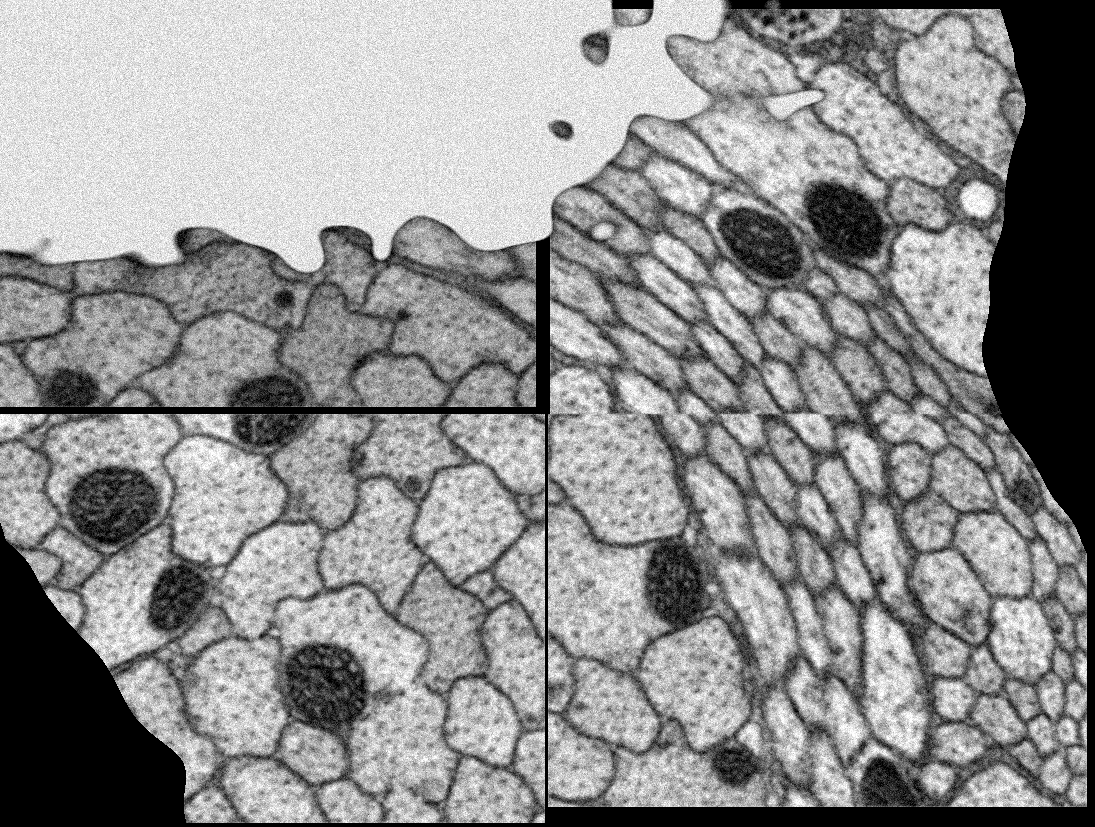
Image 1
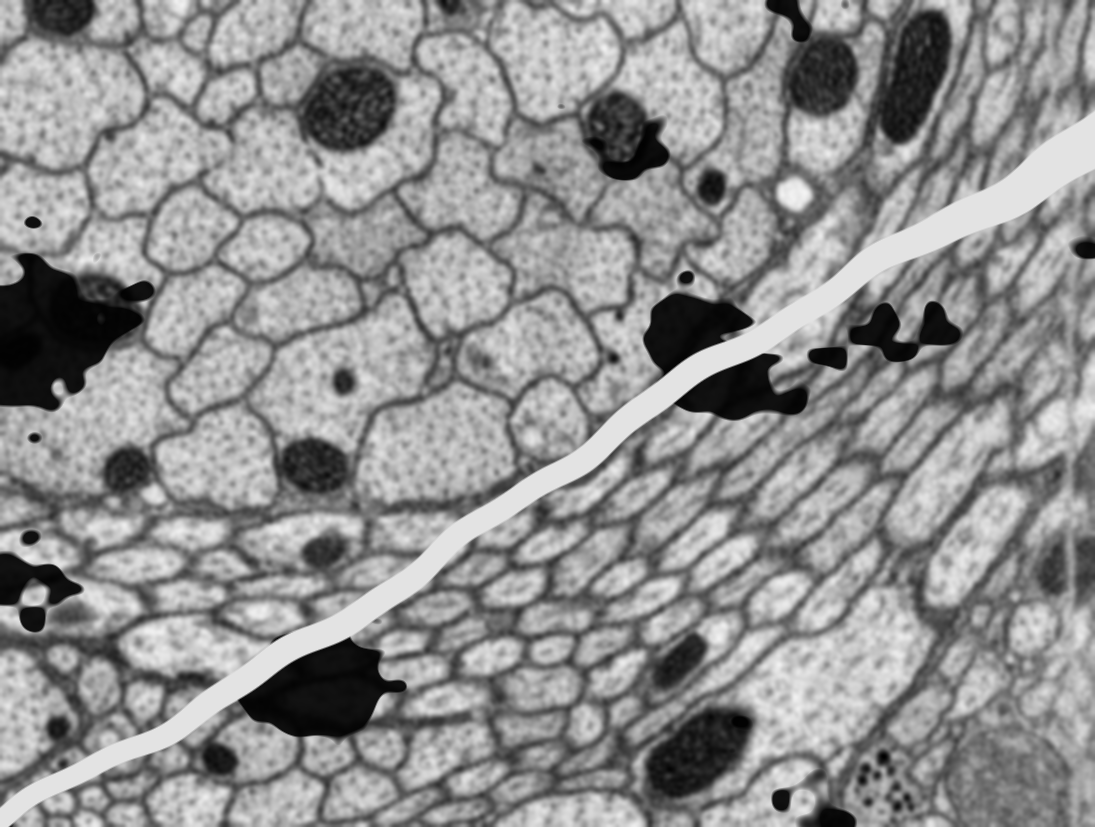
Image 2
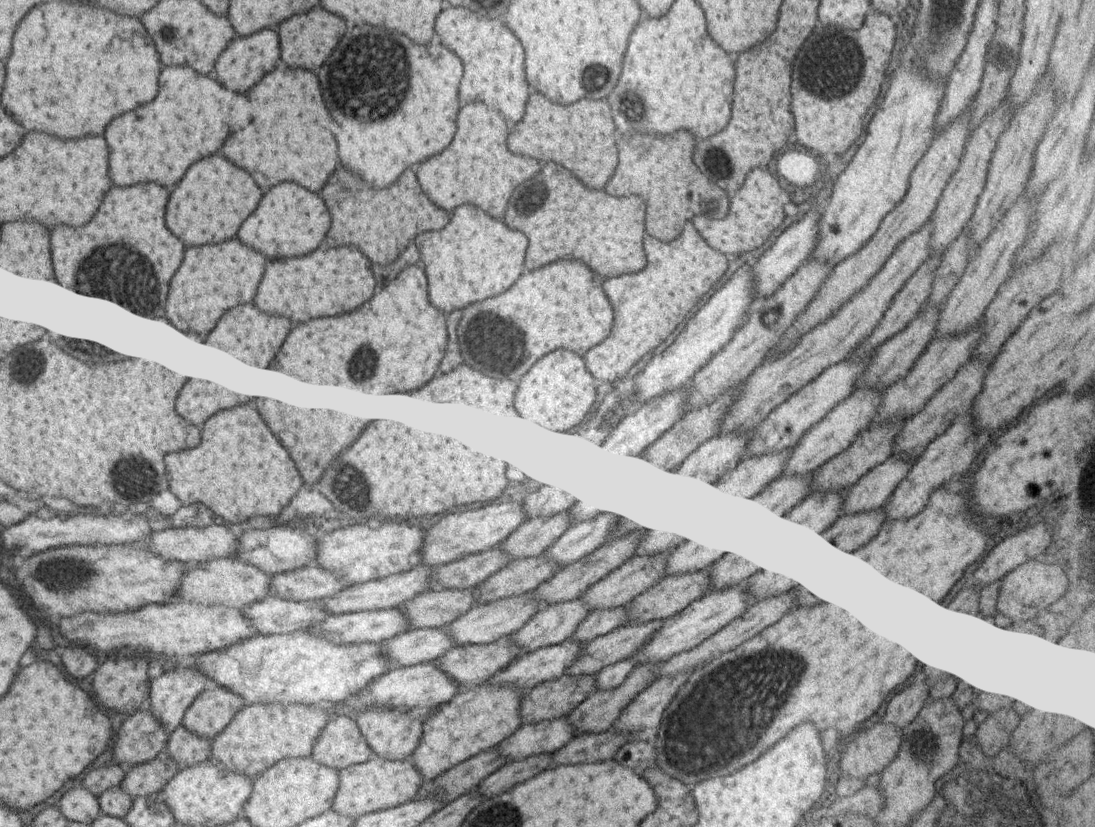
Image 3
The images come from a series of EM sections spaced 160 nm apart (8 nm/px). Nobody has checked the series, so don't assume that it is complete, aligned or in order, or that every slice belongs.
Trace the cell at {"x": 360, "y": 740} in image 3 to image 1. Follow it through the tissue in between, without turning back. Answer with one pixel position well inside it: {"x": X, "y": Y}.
{"x": 929, "y": 521}

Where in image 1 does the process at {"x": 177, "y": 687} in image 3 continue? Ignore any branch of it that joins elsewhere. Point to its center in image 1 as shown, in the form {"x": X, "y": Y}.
{"x": 953, "y": 697}

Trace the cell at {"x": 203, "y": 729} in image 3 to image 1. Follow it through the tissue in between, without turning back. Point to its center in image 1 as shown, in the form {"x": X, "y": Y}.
{"x": 947, "y": 655}

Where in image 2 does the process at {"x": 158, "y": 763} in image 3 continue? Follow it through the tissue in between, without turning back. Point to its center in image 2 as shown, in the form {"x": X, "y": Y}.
{"x": 135, "y": 787}

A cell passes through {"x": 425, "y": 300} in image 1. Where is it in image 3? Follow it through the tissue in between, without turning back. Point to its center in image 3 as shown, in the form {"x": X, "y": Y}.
{"x": 648, "y": 305}

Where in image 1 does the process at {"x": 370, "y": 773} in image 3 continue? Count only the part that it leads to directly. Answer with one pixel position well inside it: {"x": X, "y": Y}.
{"x": 965, "y": 484}

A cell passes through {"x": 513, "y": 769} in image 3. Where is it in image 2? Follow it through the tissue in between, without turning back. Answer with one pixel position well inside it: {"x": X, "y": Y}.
{"x": 462, "y": 811}

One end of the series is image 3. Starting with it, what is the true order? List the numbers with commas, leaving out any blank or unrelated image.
3, 2, 1

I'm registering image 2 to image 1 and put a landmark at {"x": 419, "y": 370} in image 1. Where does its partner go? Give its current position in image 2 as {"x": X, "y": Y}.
{"x": 610, "y": 302}

